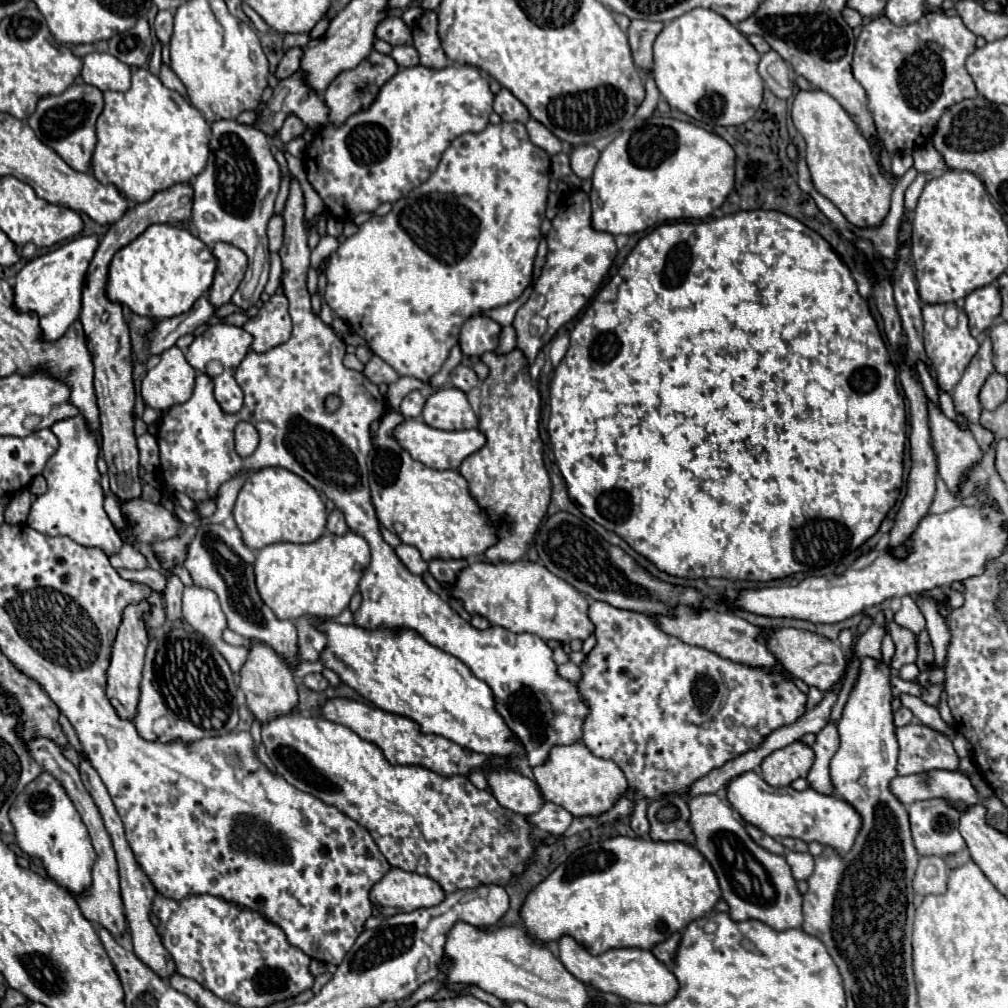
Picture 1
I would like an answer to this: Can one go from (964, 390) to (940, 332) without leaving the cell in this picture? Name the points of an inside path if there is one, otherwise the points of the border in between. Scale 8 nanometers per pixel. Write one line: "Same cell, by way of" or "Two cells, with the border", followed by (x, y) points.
Two cells, with the border (951, 393), (955, 385), (961, 380), (967, 365), (979, 350), (980, 341)

